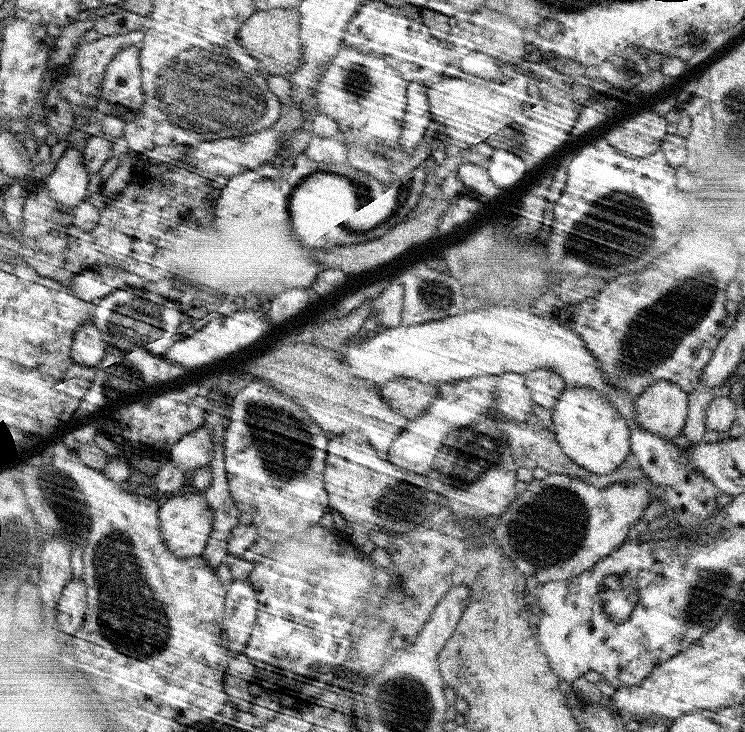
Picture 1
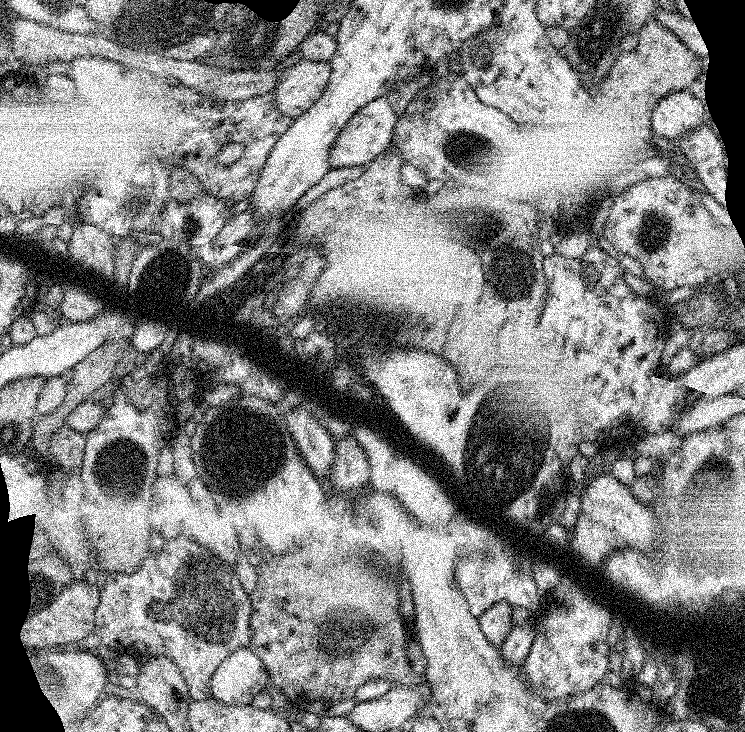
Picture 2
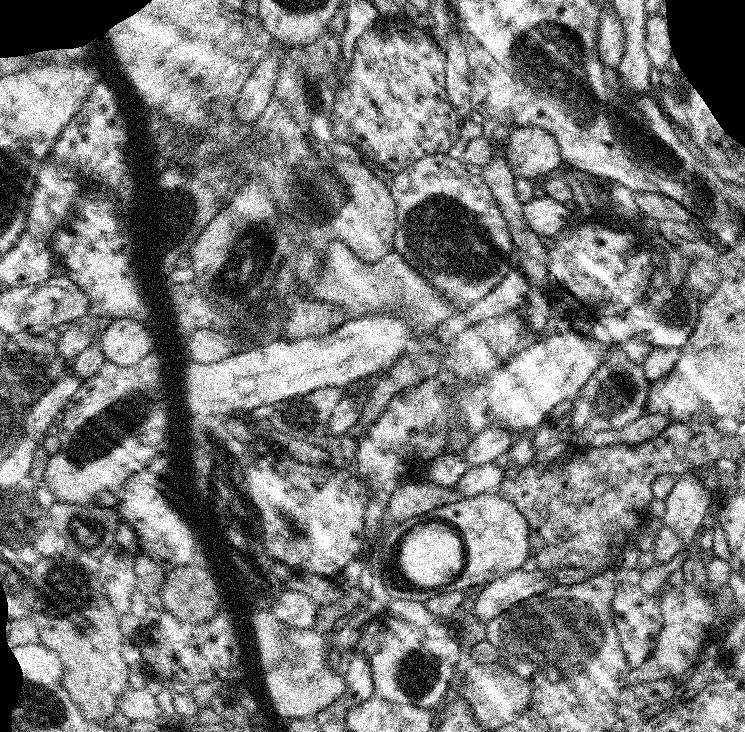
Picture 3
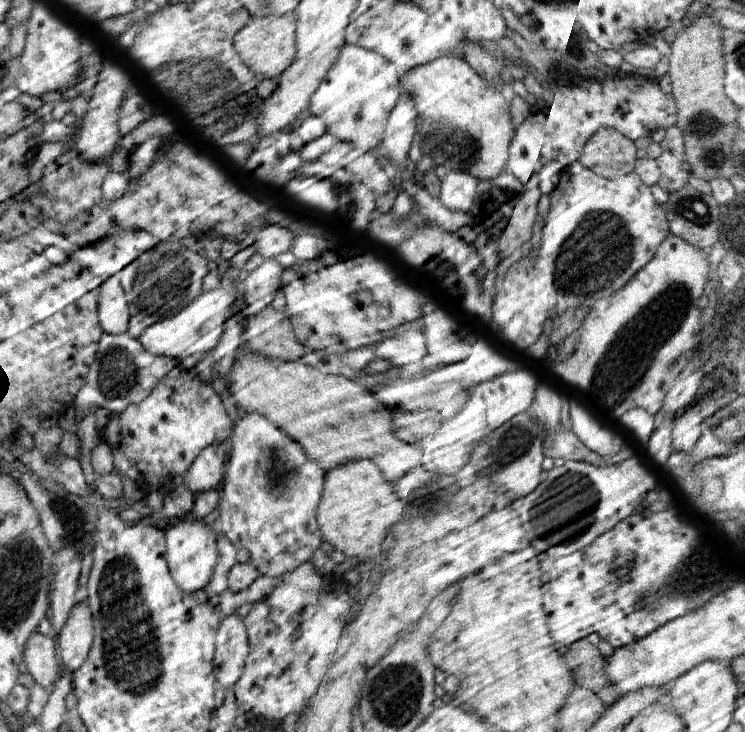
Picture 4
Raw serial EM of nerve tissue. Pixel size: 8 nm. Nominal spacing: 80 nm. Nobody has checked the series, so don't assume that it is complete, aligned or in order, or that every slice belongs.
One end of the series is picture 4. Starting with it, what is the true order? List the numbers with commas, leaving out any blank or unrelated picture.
4, 1, 3, 2

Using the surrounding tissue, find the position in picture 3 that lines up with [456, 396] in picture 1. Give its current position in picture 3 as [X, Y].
[267, 332]

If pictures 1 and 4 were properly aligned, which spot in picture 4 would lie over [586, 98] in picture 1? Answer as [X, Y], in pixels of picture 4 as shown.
[527, 112]

